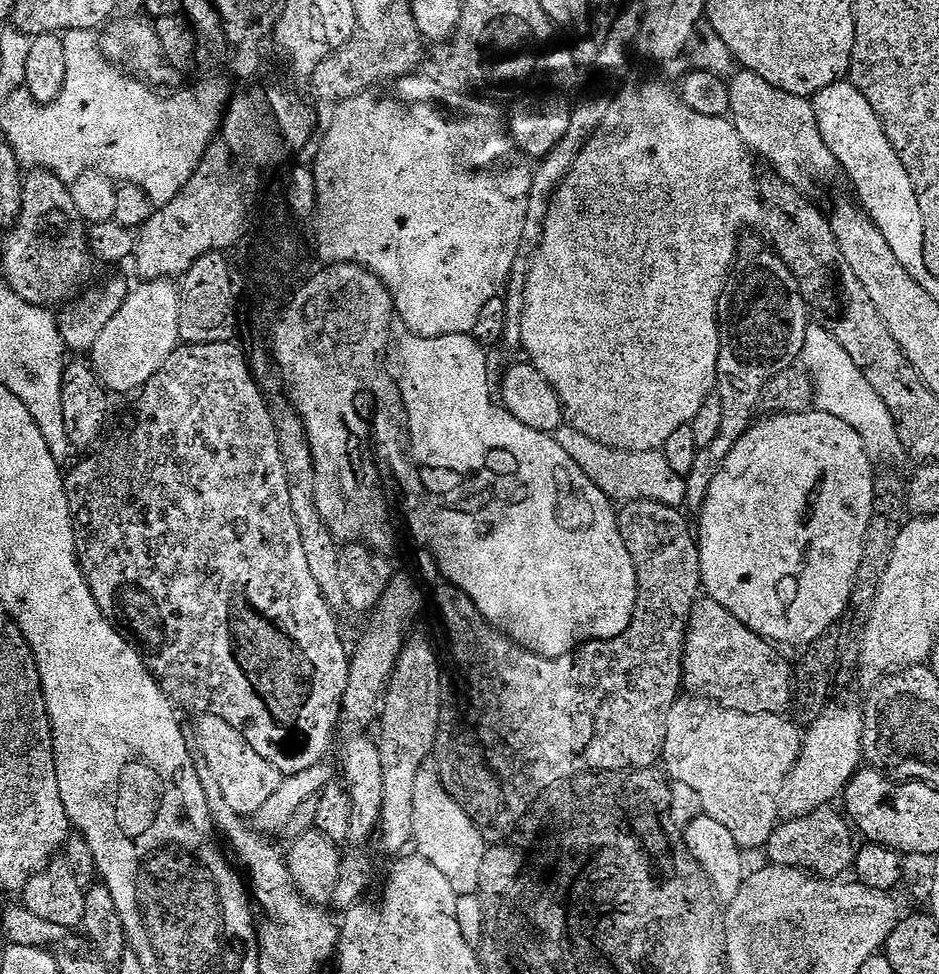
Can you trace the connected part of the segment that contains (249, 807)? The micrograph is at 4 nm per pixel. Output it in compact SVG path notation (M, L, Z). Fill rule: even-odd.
M200 716L196 732L200 735L200 748L216 775L216 784L224 795L223 803L234 808L241 818L255 817L260 806L265 805L274 792L280 788L282 773L276 769L234 726L222 722L222 718Z

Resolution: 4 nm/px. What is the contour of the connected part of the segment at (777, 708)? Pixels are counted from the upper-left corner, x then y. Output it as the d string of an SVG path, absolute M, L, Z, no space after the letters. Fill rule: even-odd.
M710 598L697 599L692 607L692 621L688 623L688 640L684 642L684 666L689 677L697 676L704 683L703 691L726 708L746 714L779 716L794 704L794 664L783 656L781 649L771 640L763 640L754 630L747 628L730 610L718 606Z

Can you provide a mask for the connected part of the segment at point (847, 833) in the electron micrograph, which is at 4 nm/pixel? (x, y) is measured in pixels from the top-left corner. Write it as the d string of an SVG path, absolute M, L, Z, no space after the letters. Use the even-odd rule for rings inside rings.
M821 810L799 818L789 819L789 824L781 823L766 845L766 853L773 865L781 868L807 870L829 882L835 881L844 871L853 867L857 845L852 844L853 829L843 815L832 810Z

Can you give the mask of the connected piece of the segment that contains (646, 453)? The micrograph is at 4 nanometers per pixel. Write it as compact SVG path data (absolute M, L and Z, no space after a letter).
M575 426L563 429L562 443L566 454L578 462L578 466L613 502L649 499L651 502L664 503L666 507L680 508L684 504L686 480L672 469L672 464L660 450L633 450L605 444L587 436Z

